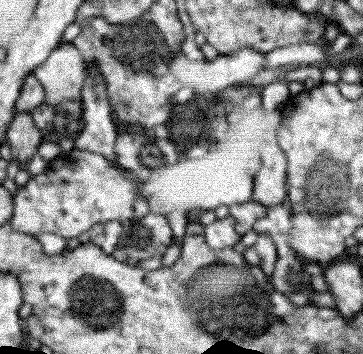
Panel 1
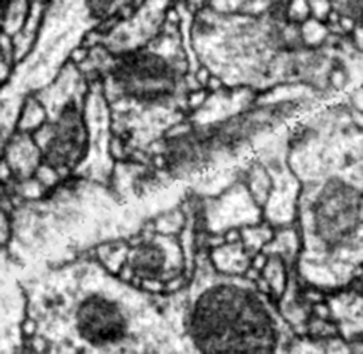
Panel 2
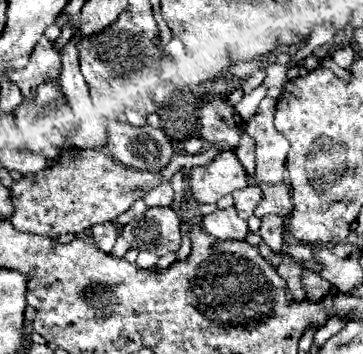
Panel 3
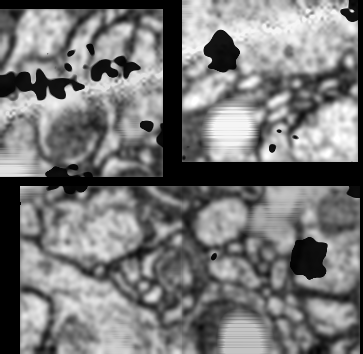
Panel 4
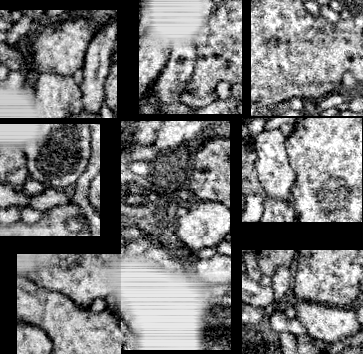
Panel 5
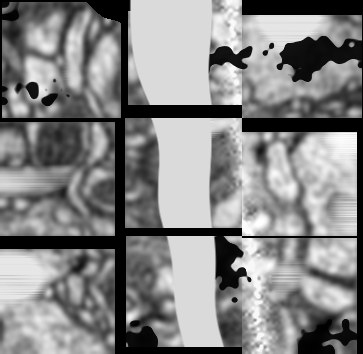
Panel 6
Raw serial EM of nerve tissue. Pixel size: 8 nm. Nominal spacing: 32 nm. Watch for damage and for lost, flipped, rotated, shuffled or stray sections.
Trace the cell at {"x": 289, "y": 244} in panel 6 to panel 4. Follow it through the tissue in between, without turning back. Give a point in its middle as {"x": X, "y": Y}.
{"x": 280, "y": 270}

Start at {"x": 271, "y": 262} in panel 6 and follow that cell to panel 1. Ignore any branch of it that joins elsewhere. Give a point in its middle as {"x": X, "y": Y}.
{"x": 222, "y": 234}

